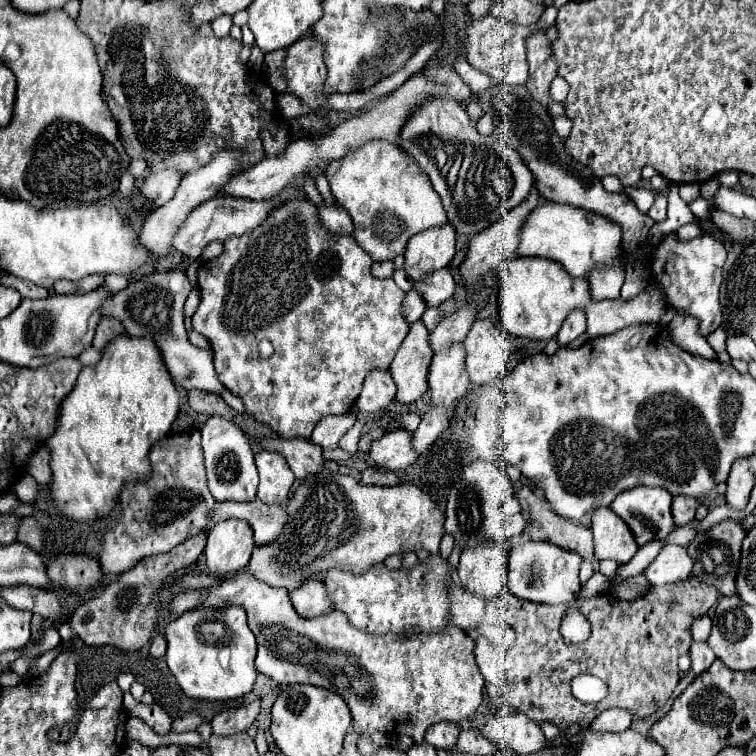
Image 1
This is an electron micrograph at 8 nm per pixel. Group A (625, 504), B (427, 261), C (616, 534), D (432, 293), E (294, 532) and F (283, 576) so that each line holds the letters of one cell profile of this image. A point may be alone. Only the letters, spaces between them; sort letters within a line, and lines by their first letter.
A
B
C
D
E F

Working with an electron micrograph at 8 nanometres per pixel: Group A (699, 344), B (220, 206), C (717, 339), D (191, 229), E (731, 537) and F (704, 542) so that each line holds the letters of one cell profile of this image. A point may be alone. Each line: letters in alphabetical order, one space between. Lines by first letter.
A
B D
C
E F

